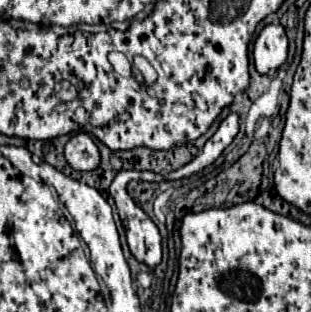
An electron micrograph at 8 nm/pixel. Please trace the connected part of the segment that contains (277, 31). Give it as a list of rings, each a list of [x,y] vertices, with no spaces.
[[[269,24],[255,40],[253,60],[259,74],[271,74],[287,60],[287,36],[281,24]]]

